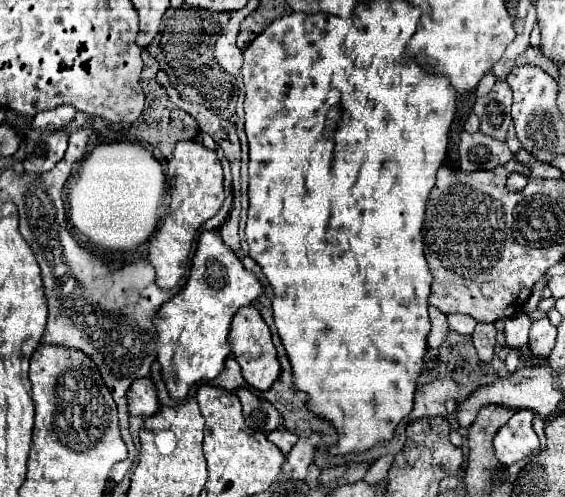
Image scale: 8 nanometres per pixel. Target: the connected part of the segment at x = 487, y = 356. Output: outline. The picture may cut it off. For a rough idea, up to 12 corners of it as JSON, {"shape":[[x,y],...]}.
{"shape":[[477,323],[473,345],[483,361],[493,357],[497,329]]}

